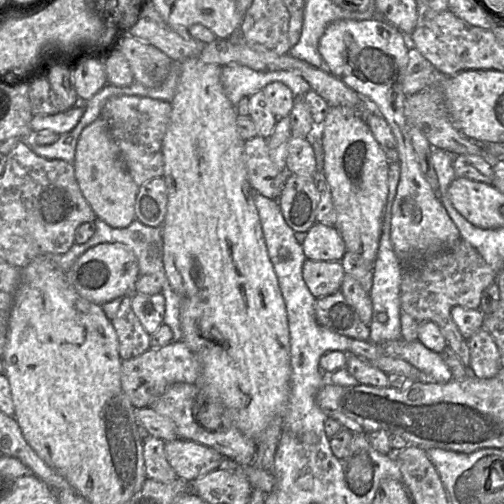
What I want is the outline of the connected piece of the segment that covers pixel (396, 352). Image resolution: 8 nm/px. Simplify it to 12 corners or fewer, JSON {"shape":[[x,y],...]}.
{"shape":[[400,338],[381,345],[430,375],[434,383],[453,379],[441,353],[418,339]]}

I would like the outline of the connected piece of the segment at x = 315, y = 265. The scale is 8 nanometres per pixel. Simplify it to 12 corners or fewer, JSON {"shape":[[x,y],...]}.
{"shape":[[306,258],[302,275],[318,299],[341,289],[341,261]]}

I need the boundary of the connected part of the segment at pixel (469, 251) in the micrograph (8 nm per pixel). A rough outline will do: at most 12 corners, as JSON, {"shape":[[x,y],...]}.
{"shape":[[462,238],[408,254],[402,310],[432,321],[464,366],[455,306],[479,309],[498,273]]}

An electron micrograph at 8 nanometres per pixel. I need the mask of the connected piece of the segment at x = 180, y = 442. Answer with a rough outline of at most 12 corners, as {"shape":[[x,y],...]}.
{"shape":[[181,438],[164,452],[189,483],[218,469],[224,459],[211,447]]}

